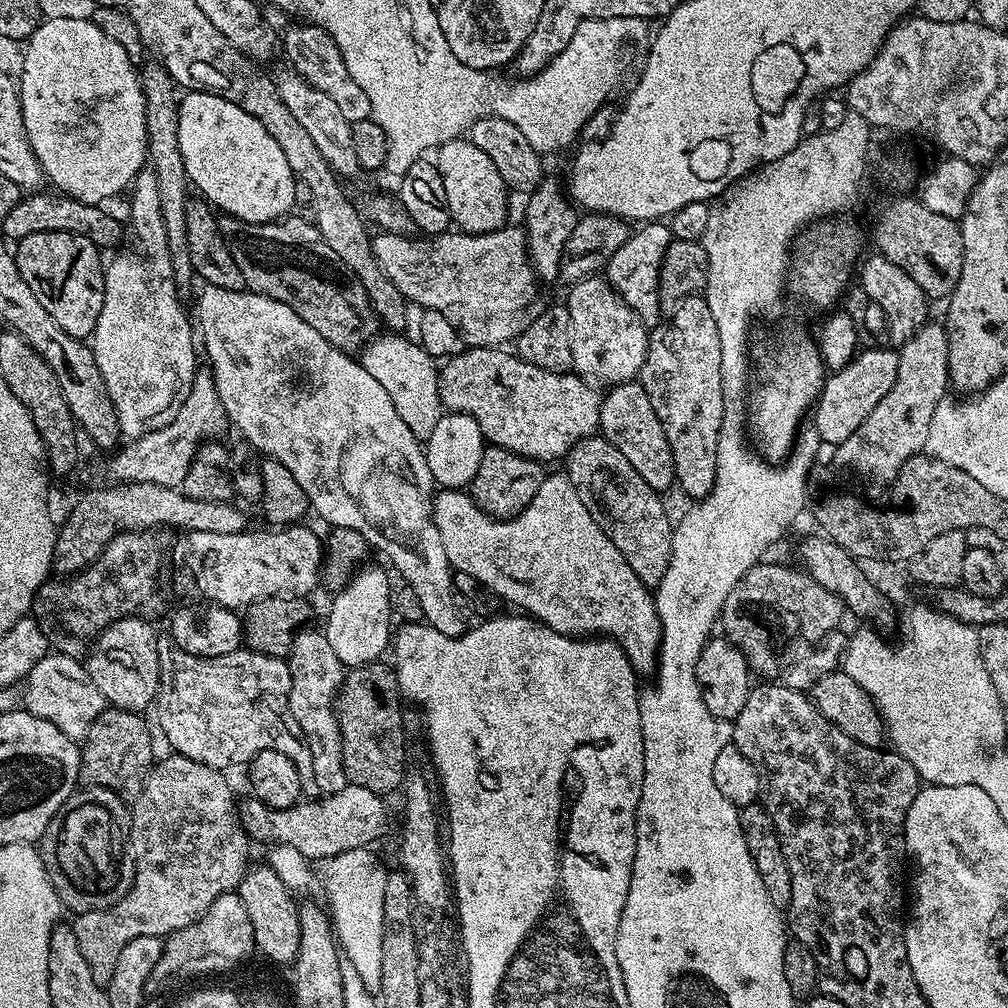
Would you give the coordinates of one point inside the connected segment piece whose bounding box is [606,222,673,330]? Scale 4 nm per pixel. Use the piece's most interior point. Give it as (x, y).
(634, 272)

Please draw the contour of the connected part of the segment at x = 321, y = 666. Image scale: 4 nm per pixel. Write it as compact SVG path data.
M301 630L294 638L292 650L286 659L290 670L290 714L294 714L294 722L302 726L304 741L310 746L310 758L314 758L314 782L315 791L320 794L329 794L340 791L348 786L350 781L344 769L344 758L342 754L342 734L340 733L340 720L336 717L336 693L344 685L346 669L338 654L334 654L330 642L326 642L323 631L308 632Z

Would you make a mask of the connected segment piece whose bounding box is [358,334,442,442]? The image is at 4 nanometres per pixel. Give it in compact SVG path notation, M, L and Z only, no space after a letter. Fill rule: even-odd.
M384 334L381 340L372 340L363 345L358 359L376 381L385 388L386 394L394 402L402 422L422 442L427 442L434 434L442 415L440 402L440 373L437 361L415 339L407 340L404 334ZM368 344L368 345L367 345ZM364 352L364 353L363 353Z

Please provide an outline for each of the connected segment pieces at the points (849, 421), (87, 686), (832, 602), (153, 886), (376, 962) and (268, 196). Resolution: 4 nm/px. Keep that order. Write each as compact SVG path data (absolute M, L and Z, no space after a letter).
M891 347L868 348L857 351L854 359L842 370L831 373L825 379L822 390L816 398L814 413L816 412L816 432L829 446L846 442L862 422L866 422L870 410L886 398L890 386L894 386L894 378L898 378L899 351Z
M43 656L38 666L34 666L34 670L30 670L30 674L24 677L23 688L23 711L50 722L50 726L58 726L66 738L77 742L83 741L90 726L94 726L98 714L102 714L106 707L102 690L94 686L87 667L75 656Z
M784 564L754 565L741 580L739 577L733 583L724 609L720 612L719 623L722 628L724 624L723 635L731 644L738 646L738 650L742 650L749 669L757 677L783 677L785 670L803 656L809 646L819 644L830 633L837 631L841 627L840 619L846 616L844 604L836 593L826 590L826 586L814 582L807 572L796 568L787 568Z
M168 754L165 760L157 759L153 763L152 771L148 773L148 777L144 783L142 794L134 801L130 808L132 814L130 856L132 852L133 858L136 859L136 873L132 876L132 888L130 884L124 895L115 904L111 904L109 908L94 910L93 912L81 912L71 921L74 935L78 937L78 946L85 956L86 962L90 962L90 974L94 974L94 982L105 986L110 982L110 977L114 974L114 962L118 962L118 954L122 954L122 946L126 946L126 942L131 942L133 938L142 938L143 936L166 938L171 932L182 930L182 926L190 926L202 914L206 914L206 910L212 905L214 898L239 889L240 880L250 867L250 859L248 860L250 839L241 824L237 801L232 801L232 788L228 785L228 780L224 776L227 775L219 768L211 768L202 762L194 762L190 758L175 754Z
M369 847L358 848L342 852L327 861L326 868L326 896L333 933L345 961L358 972L363 985L368 992L379 993L382 978L382 926L385 924L383 917L383 895L386 888L387 871L383 869L377 858L371 853Z
M189 91L179 97L178 107L178 146L184 163L184 175L188 177L191 187L195 191L197 188L200 191L197 193L213 209L251 224L279 220L293 211L297 179L292 175L290 162L286 162L286 154L282 154L278 142L266 134L266 126L262 126L258 118L250 118L240 104L230 102L214 92Z

